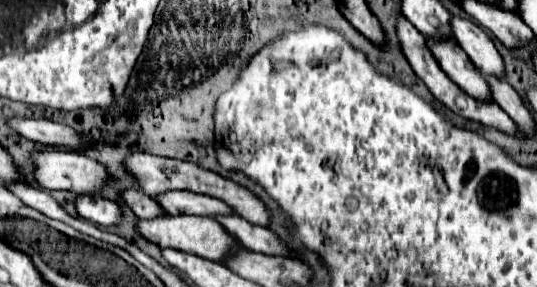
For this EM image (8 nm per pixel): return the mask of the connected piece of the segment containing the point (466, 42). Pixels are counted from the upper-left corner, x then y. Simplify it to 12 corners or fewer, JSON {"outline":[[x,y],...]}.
{"outline":[[451,16],[457,44],[479,70],[503,78],[495,44],[473,20]]}

